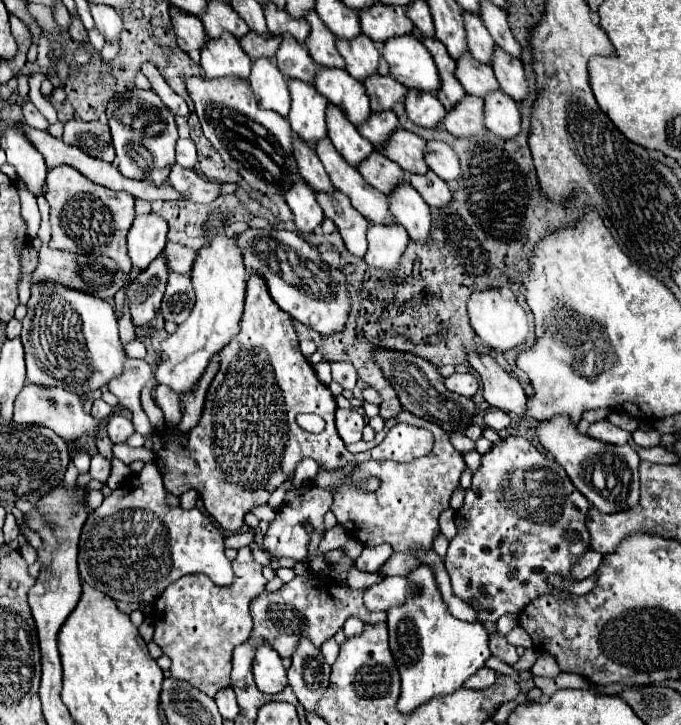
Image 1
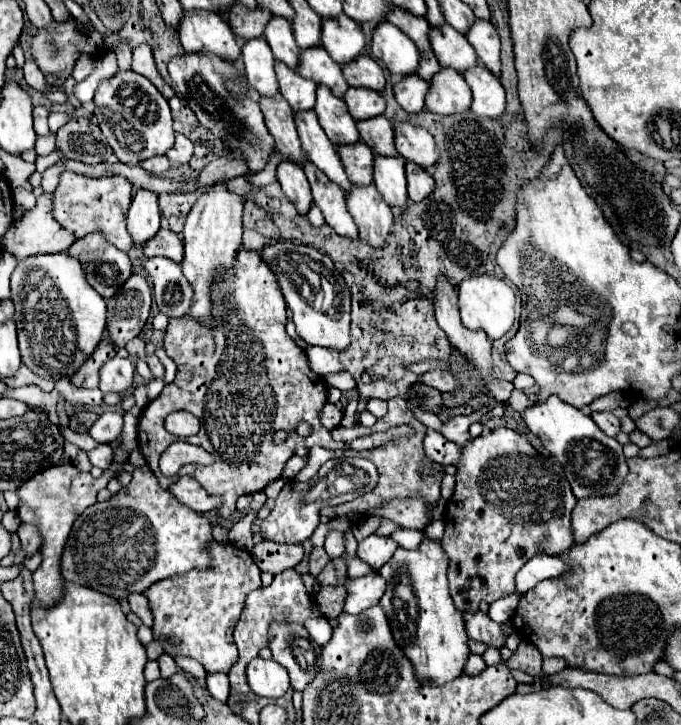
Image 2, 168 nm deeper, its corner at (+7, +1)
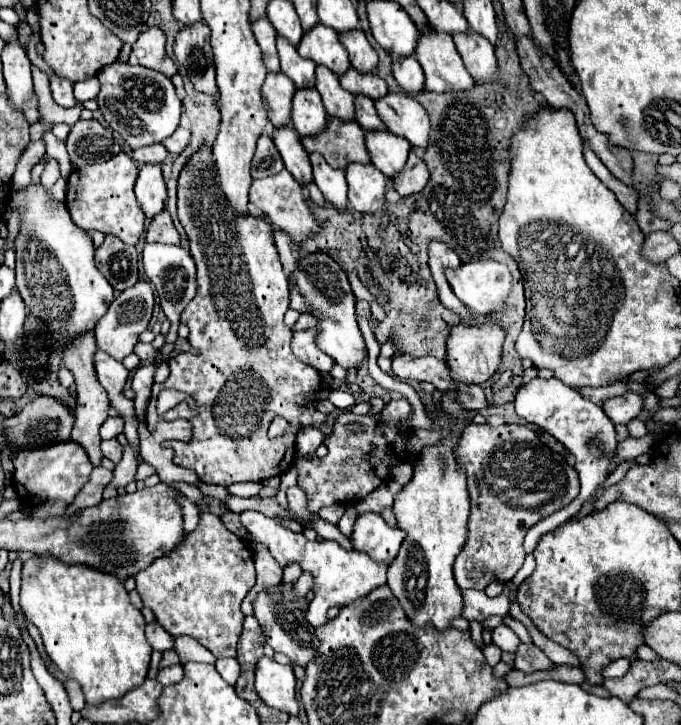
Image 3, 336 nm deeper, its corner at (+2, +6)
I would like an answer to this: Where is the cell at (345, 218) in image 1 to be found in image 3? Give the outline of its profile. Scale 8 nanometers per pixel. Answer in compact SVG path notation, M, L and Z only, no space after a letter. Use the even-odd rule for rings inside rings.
M310 153L312 169L314 169L314 183L322 191L324 199L330 201L338 209L346 209L346 177L342 169L330 167L322 155Z

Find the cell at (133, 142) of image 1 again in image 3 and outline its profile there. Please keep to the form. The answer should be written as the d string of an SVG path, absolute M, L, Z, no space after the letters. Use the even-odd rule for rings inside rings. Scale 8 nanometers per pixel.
M116 61L108 67L104 67L98 73L98 79L102 83L102 89L96 97L98 107L104 115L104 119L110 123L110 127L132 147L142 147L142 145L152 145L160 143L166 137L170 137L180 121L182 113L182 103L176 97L174 85L170 77L146 69L146 67L132 67L128 63Z

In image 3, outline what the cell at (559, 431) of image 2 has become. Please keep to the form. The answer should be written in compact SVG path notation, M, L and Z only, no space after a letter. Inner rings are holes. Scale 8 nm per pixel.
M534 377L526 385L522 385L516 391L516 413L528 423L534 423L540 429L548 431L576 457L576 471L582 483L578 501L582 505L608 477L608 465L618 445L614 423L610 423L608 415L602 411L600 405L584 399L576 389L566 387L562 381L554 377L552 379Z

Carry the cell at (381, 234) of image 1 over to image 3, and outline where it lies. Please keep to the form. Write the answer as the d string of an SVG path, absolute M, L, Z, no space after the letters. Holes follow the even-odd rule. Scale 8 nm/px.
M350 163L350 167L346 167L346 181L350 209L360 213L378 213L384 209L384 191L388 179L372 163Z

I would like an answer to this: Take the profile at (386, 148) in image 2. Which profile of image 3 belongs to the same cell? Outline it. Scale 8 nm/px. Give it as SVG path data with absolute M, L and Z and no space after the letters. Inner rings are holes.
M356 97L356 121L362 125L362 129L366 131L376 131L376 129L386 129L386 125L380 121L376 109L374 109L374 101L366 99L366 97Z

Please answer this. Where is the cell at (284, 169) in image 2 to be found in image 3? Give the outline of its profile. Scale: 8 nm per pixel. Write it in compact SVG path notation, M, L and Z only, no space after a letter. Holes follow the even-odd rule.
M282 127L274 129L272 139L284 159L286 169L294 175L298 183L310 183L312 181L312 167L306 149L300 143L300 135L294 131L294 127Z

